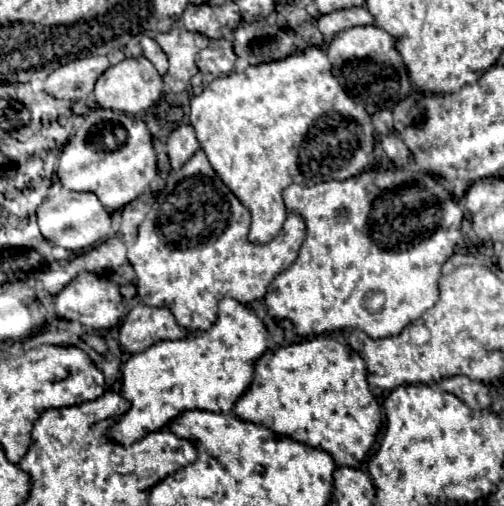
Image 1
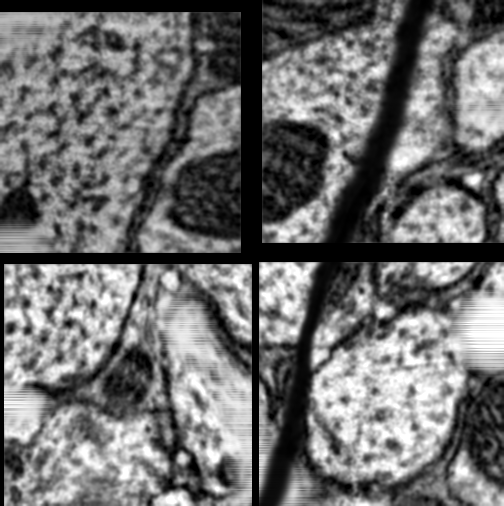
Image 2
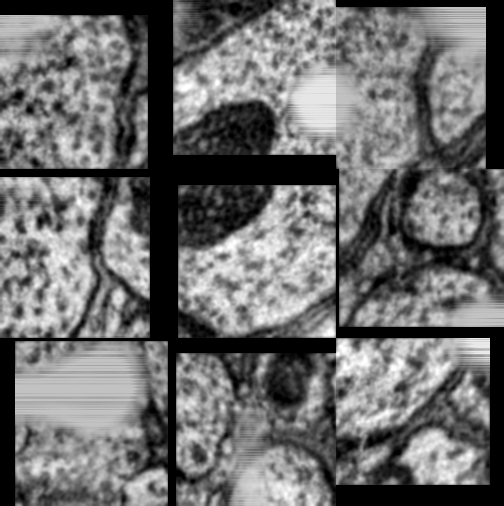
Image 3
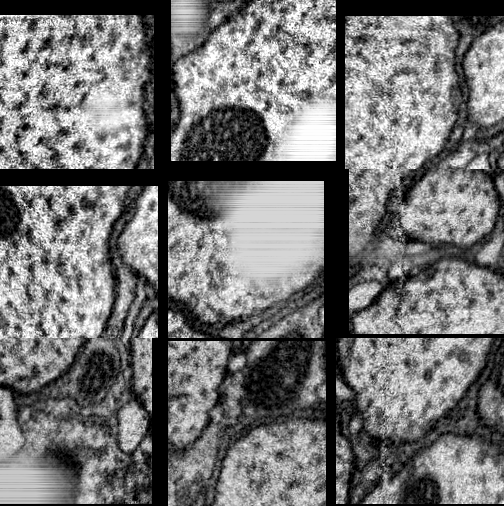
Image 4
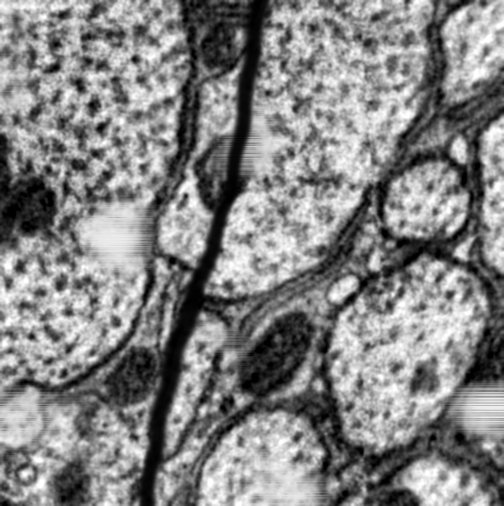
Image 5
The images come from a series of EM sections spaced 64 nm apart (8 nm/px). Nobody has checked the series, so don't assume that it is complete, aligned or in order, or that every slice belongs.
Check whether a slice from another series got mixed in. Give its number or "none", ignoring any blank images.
1

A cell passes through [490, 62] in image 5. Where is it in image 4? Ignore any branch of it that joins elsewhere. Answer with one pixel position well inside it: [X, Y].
[502, 66]

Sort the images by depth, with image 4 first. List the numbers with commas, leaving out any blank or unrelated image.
4, 5, 3, 2

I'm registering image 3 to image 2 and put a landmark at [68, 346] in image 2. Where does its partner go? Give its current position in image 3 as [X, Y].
[40, 353]

